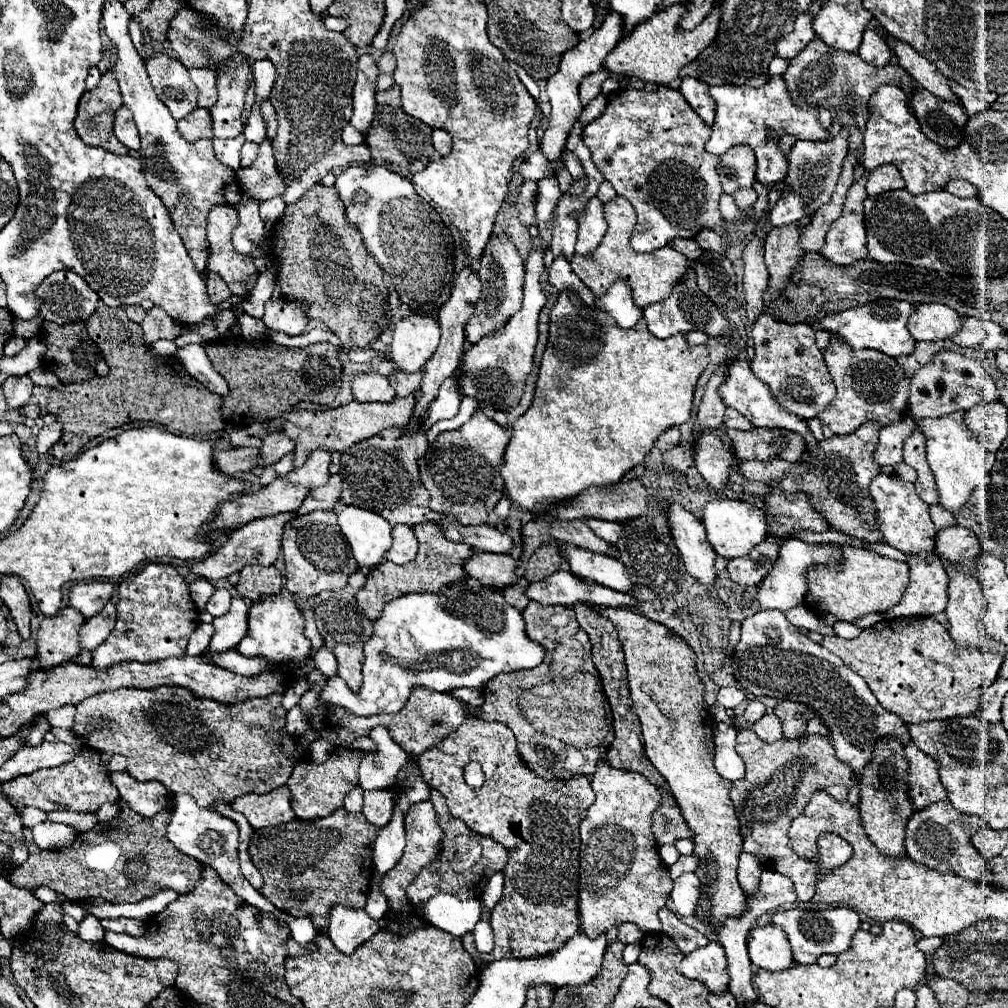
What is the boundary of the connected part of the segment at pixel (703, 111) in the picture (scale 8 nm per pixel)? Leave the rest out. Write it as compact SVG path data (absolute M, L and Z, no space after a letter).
M683 78L681 84L681 94L687 100L687 104L701 116L701 120L711 126L713 124L713 116L715 116L715 104L709 96L709 88L707 84L695 80L695 78Z

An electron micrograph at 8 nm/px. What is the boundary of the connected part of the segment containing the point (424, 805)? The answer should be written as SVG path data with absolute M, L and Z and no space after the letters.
M417 802L417 804L411 804L411 808L407 810L405 814L405 836L407 836L407 846L405 846L405 852L401 856L401 860L397 862L397 866L393 870L389 870L383 880L381 880L381 890L385 892L385 896L389 898L389 906L393 914L399 914L399 916L409 916L411 914L411 908L407 904L407 910L405 910L405 888L411 884L411 880L415 878L415 874L421 872L423 866L427 866L429 862L433 862L439 854L439 846L441 846L441 838L443 838L443 830L439 828L437 824L437 818L435 818L435 810L433 810L433 804L431 802Z

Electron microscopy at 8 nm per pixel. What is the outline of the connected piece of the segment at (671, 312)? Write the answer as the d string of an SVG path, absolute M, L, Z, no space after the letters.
M689 270L673 286L671 294L663 302L647 306L647 310L643 310L643 316L647 320L647 326L649 326L651 334L655 334L657 338L667 338L671 334L677 334L679 330L703 330L703 332L709 334L709 338L715 338L719 334L729 334L729 322L725 320L721 310L697 288L693 270Z

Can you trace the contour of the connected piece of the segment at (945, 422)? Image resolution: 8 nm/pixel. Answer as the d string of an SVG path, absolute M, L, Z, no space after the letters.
M953 412L941 418L925 418L919 422L919 426L927 436L927 464L935 476L941 506L949 512L957 512L969 500L973 490L989 486L995 456L979 446L977 438L963 422L963 412Z

